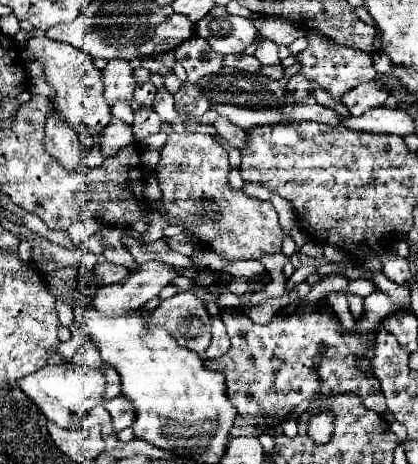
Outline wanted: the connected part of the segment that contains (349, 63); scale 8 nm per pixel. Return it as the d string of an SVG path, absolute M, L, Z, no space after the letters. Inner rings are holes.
M321 36L309 38L309 46L297 54L297 62L301 62L301 70L287 84L287 92L291 96L307 96L313 92L313 88L321 86L329 94L339 98L339 94L359 86L361 82L369 82L377 76L377 70L373 68L373 60L367 52L337 42L327 42Z

